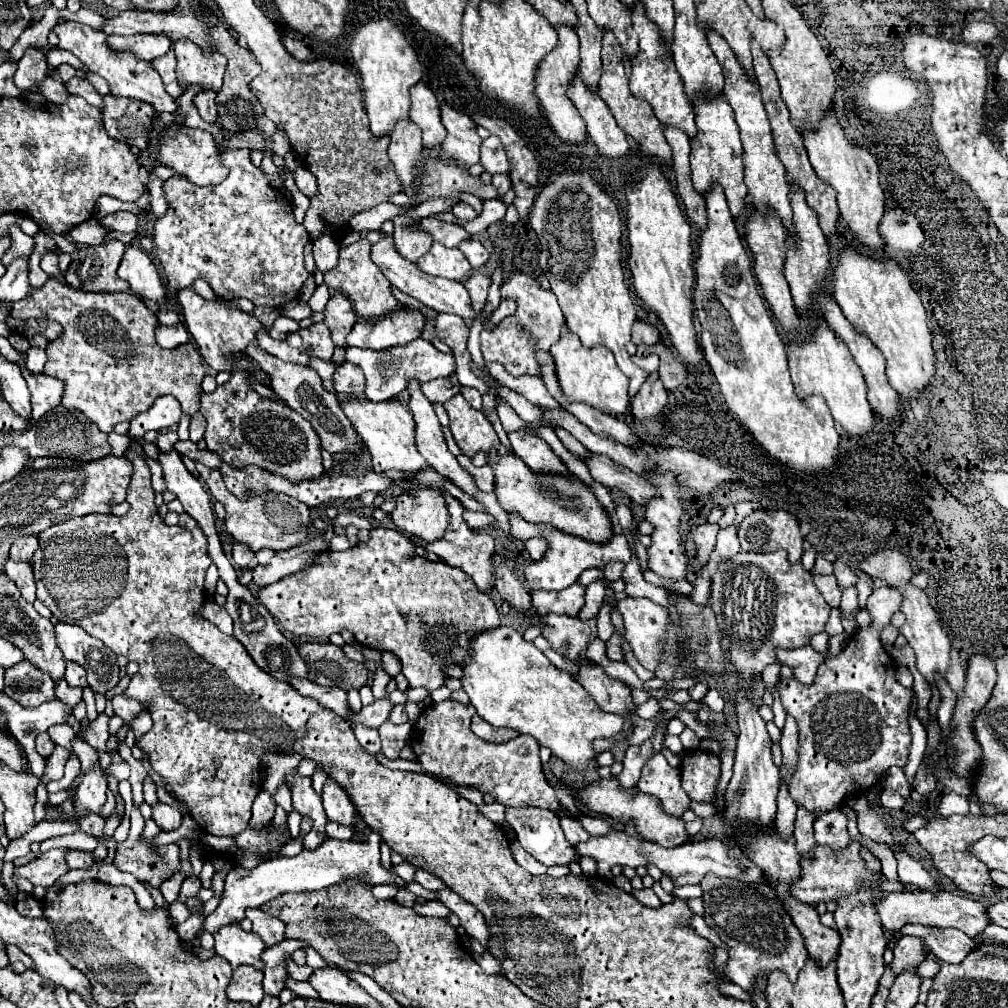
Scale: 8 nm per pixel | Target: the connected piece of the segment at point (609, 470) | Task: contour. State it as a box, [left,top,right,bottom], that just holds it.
[586,455,658,507]

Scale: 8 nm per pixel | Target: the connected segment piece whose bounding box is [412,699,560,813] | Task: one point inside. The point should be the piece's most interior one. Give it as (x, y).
(442, 739)

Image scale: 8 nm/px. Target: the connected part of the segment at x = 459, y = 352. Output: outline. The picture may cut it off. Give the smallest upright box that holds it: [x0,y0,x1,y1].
[436,313,486,395]

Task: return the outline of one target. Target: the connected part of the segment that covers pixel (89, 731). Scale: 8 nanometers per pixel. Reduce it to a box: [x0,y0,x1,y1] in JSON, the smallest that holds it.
[67,713,112,769]

